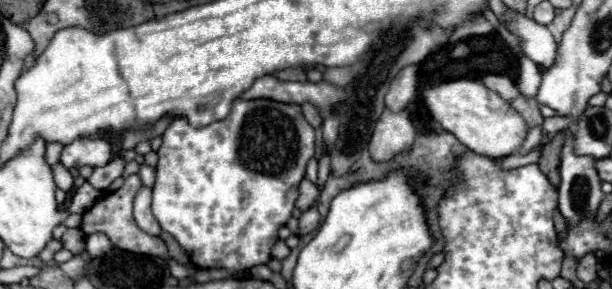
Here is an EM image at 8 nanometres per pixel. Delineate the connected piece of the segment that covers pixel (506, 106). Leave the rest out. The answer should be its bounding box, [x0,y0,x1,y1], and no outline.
[422,81,528,159]

